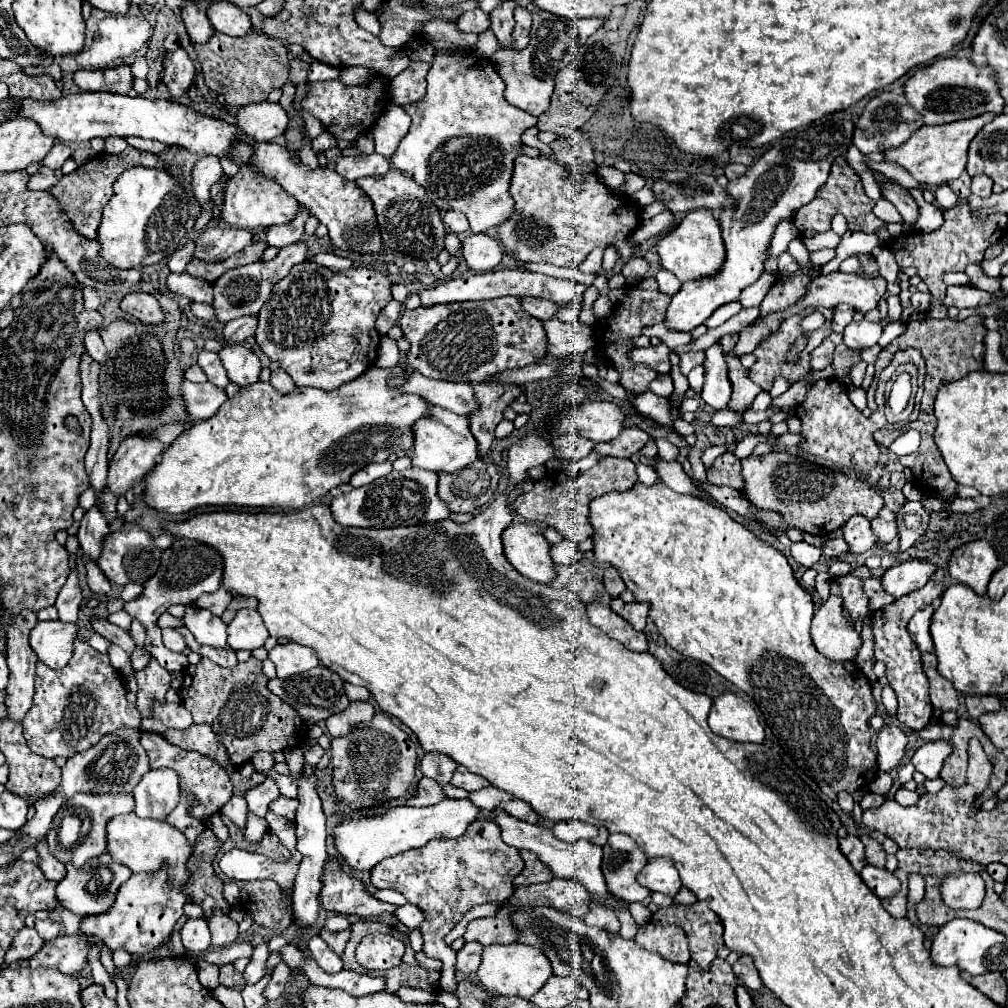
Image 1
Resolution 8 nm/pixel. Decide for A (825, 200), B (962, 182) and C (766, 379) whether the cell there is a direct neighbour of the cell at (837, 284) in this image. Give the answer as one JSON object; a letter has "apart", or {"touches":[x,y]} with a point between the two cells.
{"A":"apart","B":"apart","C":{"touches":[804,308]}}

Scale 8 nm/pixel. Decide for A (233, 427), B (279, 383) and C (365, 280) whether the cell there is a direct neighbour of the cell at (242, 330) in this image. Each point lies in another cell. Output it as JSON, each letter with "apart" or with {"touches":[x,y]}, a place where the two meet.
{"A":"apart","B":"apart","C":{"touches":[256,326]}}

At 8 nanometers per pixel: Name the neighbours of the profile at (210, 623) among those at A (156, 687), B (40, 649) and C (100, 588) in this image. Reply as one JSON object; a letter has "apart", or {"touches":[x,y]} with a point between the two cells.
{"A":"apart","B":"apart","C":"apart"}

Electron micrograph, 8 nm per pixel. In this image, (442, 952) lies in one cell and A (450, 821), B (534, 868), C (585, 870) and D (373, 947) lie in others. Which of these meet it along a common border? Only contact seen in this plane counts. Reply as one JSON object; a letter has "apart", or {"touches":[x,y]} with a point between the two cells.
{"A":{"touches":[427,843]},"B":{"touches":[521,871]},"C":{"touches":[501,835]},"D":"apart"}

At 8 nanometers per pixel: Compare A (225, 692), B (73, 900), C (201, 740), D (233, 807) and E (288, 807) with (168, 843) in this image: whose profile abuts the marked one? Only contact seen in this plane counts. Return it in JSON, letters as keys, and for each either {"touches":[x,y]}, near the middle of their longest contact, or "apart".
{"A":"apart","B":{"touches":[118,862]},"C":"apart","D":"apart","E":"apart"}

